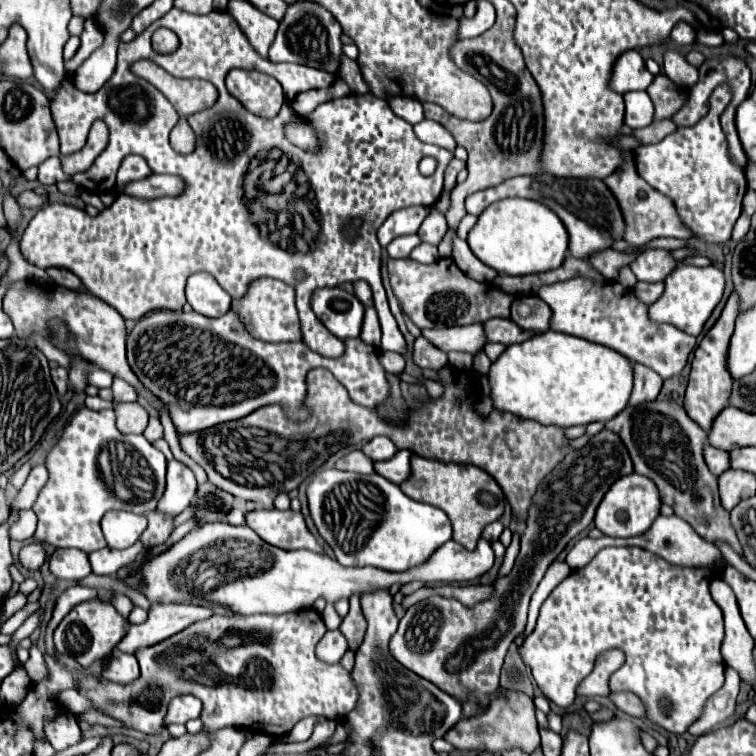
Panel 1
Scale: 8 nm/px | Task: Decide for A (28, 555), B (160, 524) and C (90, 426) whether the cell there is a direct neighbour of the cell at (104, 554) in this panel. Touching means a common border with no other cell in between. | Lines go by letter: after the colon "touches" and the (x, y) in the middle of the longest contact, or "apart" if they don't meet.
A: apart
B: touches (145, 544)
C: touches (97, 549)

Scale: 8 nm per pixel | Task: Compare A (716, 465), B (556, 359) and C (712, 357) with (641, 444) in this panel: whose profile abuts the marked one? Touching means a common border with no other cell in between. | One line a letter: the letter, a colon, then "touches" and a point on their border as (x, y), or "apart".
A: touches (706, 462)
B: touches (615, 415)
C: touches (693, 419)

